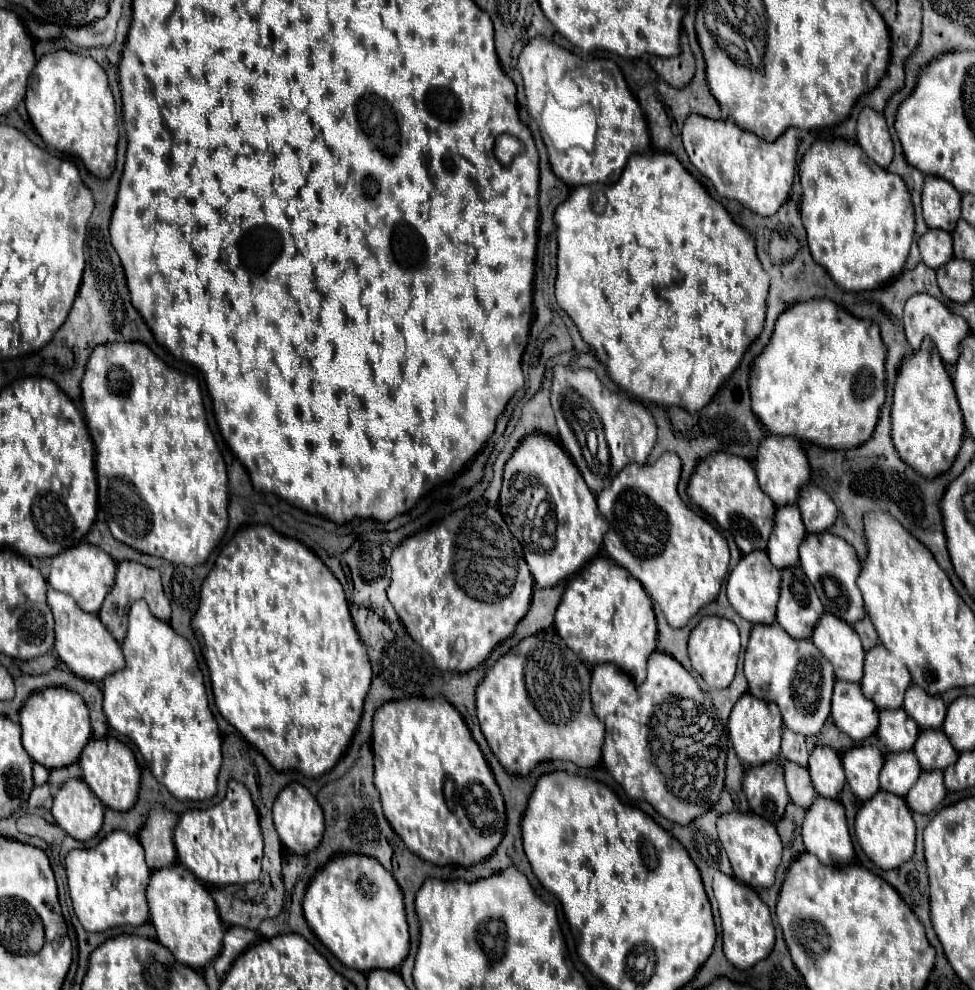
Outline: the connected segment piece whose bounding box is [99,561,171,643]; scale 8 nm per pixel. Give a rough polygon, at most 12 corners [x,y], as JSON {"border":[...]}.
{"border":[[135,561],[117,567],[113,591],[99,611],[121,643],[127,613],[145,599],[151,613],[169,621],[171,605],[159,571]]}

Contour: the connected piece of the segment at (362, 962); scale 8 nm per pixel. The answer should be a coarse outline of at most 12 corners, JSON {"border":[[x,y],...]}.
{"border":[[373,857],[311,879],[303,913],[361,973],[409,953],[403,893]]}

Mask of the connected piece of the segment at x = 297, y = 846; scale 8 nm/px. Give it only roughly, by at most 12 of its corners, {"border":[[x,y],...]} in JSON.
{"border":[[301,783],[273,805],[283,845],[297,855],[319,847],[323,809]]}

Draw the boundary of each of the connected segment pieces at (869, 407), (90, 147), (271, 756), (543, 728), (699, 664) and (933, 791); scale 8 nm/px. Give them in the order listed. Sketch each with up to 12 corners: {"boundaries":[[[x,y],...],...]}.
{"boundaries":[[[827,297],[749,377],[771,435],[849,451],[885,403],[877,323]],[[43,55],[24,102],[47,145],[109,179],[119,127],[91,57]],[[241,529],[193,629],[219,713],[319,777],[371,685],[341,583]],[[551,633],[477,687],[507,773],[595,767],[605,725],[591,673]],[[703,617],[689,637],[693,669],[711,689],[735,677],[739,631]],[[923,771],[905,801],[931,813],[947,795],[943,771]]]}

